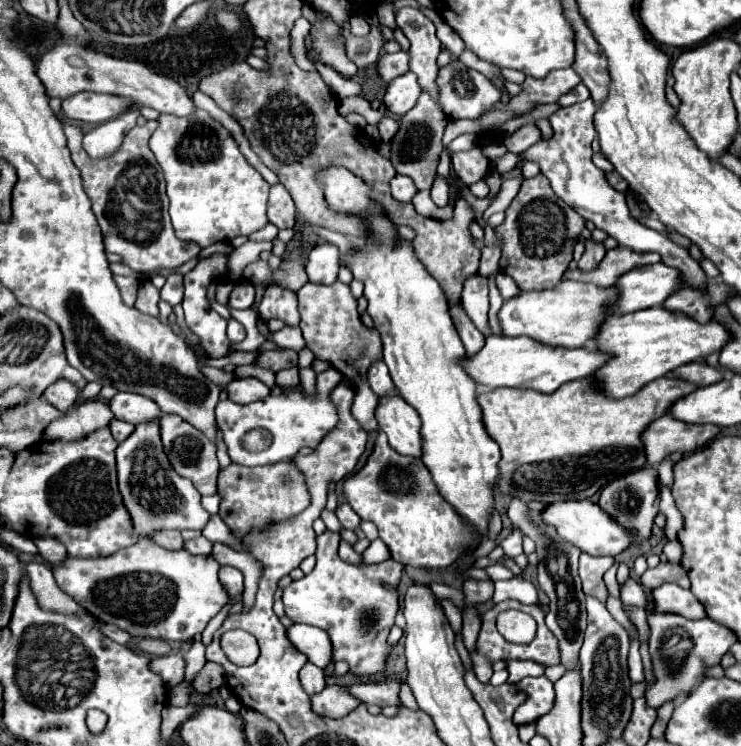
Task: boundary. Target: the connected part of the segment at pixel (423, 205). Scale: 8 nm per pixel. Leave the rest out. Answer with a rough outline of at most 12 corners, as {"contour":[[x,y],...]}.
{"contour":[[417,191],[413,207],[431,219],[451,219],[453,207],[437,207],[429,191]]}

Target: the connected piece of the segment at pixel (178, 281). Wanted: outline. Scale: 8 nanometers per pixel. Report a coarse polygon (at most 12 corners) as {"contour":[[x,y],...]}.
{"contour":[[169,275],[161,299],[171,307],[183,301],[183,275]]}

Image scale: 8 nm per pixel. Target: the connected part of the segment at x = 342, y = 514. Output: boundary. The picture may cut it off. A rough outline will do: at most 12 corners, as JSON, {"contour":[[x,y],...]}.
{"contour":[[345,503],[335,509],[345,529],[357,529],[361,519]]}

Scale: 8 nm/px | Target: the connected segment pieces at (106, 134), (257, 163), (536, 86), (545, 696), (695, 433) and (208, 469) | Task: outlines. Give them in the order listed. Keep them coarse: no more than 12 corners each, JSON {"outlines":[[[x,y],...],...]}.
{"outlines":[[[139,105],[83,137],[89,157],[115,153],[135,127]],[[197,90],[192,95],[197,108],[229,130],[239,149],[270,185],[277,175],[251,149],[239,123],[209,96]],[[557,69],[545,79],[527,77],[513,111],[531,103],[557,103],[579,85],[579,75]],[[541,675],[517,683],[527,699],[513,723],[527,725],[554,705],[553,683]],[[663,415],[641,433],[647,465],[693,453],[719,433]],[[171,413],[159,419],[173,469],[217,493],[215,443]]]}

